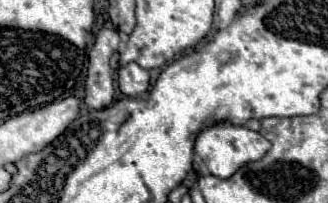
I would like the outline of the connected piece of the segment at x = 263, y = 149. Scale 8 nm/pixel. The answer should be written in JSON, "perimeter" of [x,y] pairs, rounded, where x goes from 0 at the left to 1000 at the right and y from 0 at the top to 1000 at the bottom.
{"perimeter":[[[677,601],[677,611],[659,611],[646,631],[616,640],[598,680],[598,729],[591,739],[622,788],[628,828],[646,867],[689,887],[720,837],[732,837],[738,818],[793,788],[823,739],[823,700],[793,650],[768,650],[744,621],[707,621],[695,601]]]}

